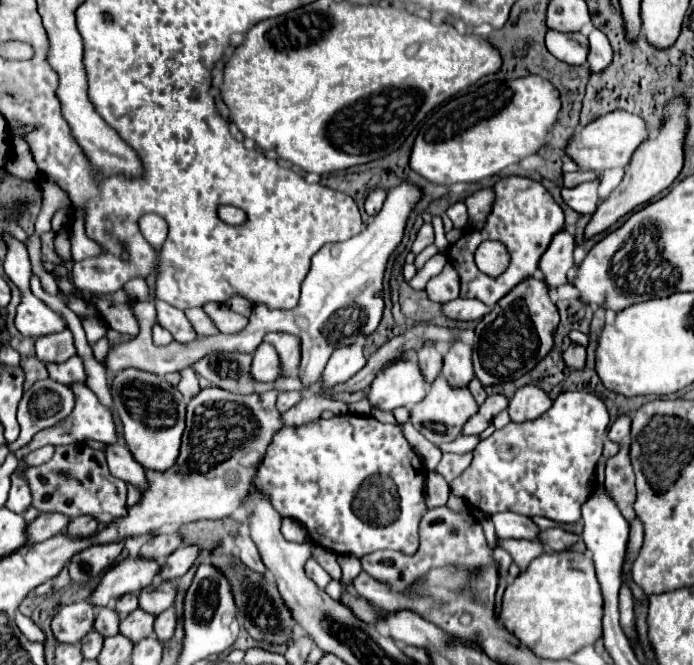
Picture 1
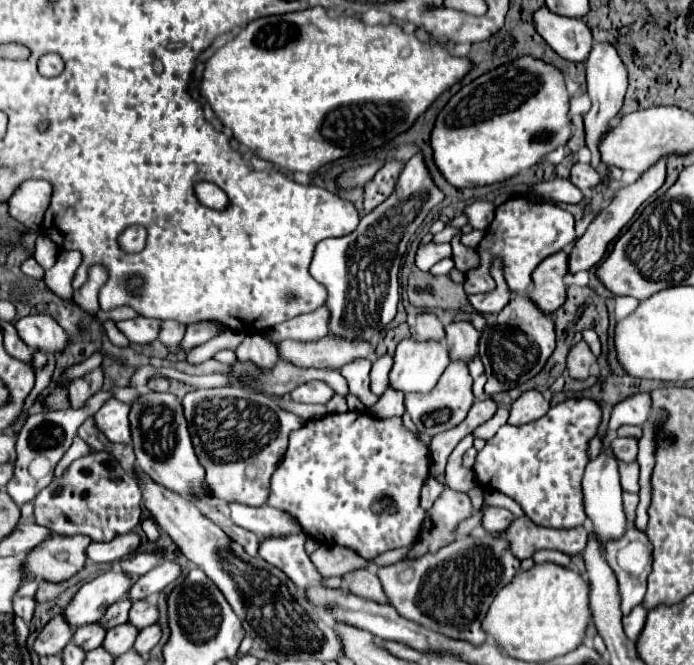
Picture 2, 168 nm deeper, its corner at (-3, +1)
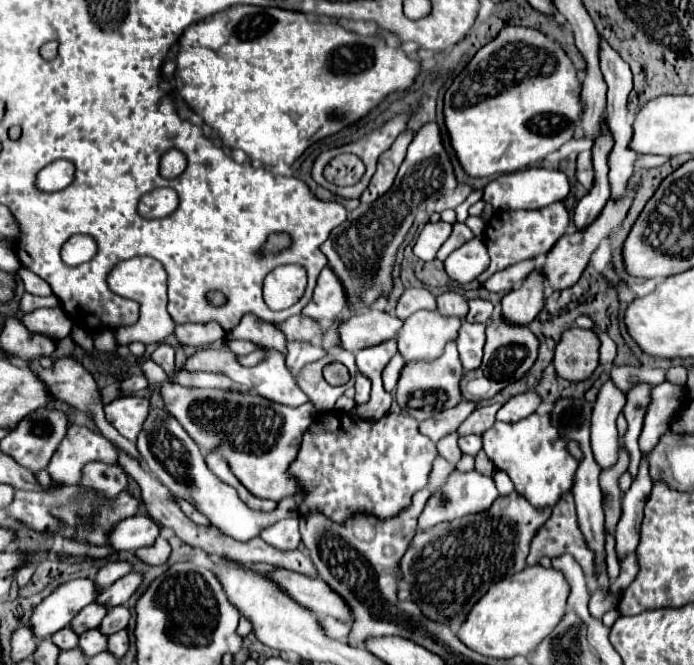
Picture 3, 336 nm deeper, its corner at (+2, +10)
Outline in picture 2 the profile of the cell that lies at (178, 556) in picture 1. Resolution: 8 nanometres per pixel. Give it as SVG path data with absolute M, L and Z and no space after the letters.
M165 561L165 563L157 565L155 569L151 569L147 575L139 577L139 579L131 585L127 597L129 597L131 601L149 599L151 595L163 591L169 583L173 583L173 581L179 577L179 573L181 573L181 569L179 569L177 563Z

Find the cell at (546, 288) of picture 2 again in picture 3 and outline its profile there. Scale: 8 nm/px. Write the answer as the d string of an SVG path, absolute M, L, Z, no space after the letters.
M532 270L530 276L502 298L502 316L512 324L530 324L546 304L546 278L542 270Z

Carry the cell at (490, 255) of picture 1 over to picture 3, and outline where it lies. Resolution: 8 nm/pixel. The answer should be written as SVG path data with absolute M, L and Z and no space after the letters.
M534 258L534 260L526 260L526 262L518 262L498 274L492 274L484 284L482 288L486 288L488 292L510 292L512 288L516 288L534 268L538 268L540 260Z

